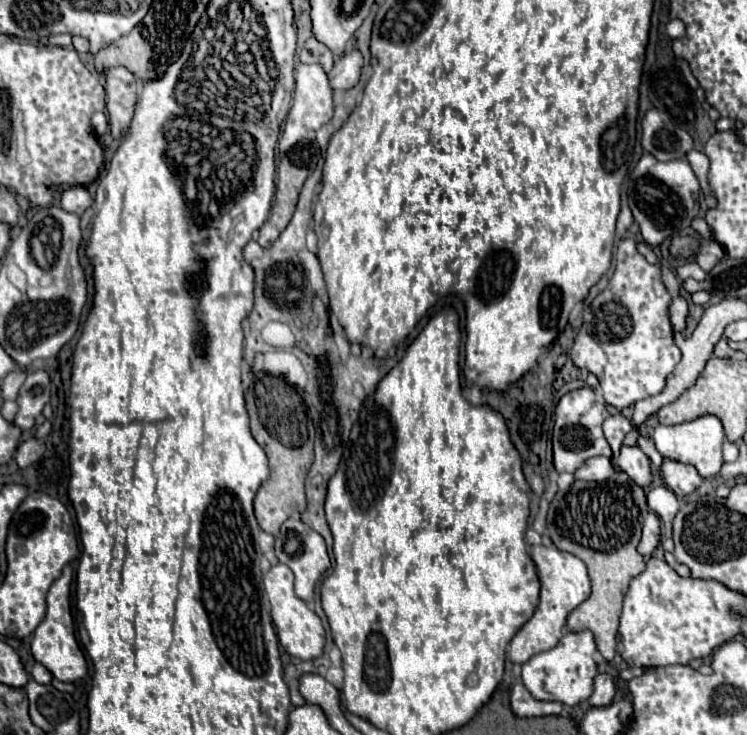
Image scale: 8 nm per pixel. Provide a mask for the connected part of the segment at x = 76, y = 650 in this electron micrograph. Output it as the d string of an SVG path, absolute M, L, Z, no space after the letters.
M67 565L62 576L52 584L48 592L48 610L42 620L42 624L36 628L34 638L32 638L32 656L36 662L48 668L48 672L58 678L60 682L76 682L86 676L88 666L86 666L86 655L81 646L76 642L74 634L74 620L72 620L72 608L70 608L70 582L74 578L74 570L71 565Z

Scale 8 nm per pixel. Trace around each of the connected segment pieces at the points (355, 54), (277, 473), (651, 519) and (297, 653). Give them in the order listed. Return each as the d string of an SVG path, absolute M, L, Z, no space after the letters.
M352 48L350 52L344 52L340 58L336 58L336 64L334 64L332 72L328 74L332 88L348 90L348 88L356 86L356 82L360 78L362 64L364 64L364 58L358 48Z
M252 388L248 392L248 412L250 412L250 426L252 426L252 434L256 438L256 442L264 448L268 460L270 460L270 478L266 482L262 482L256 498L254 498L254 514L256 520L260 524L260 528L272 536L278 534L282 522L292 514L292 512L304 512L306 510L306 496L304 496L304 478L310 470L310 464L314 462L314 452L312 452L312 444L310 440L300 446L300 448L288 448L284 444L280 444L278 440L274 440L266 428L262 426L260 418L258 418L258 410L254 404L254 396L252 396Z
M650 512L644 520L644 528L642 528L642 540L638 544L638 552L646 558L650 558L650 554L658 548L660 542L660 520L654 512Z
M276 564L272 566L266 574L264 574L264 588L272 606L272 622L276 626L278 632L278 640L284 646L284 650L300 660L312 660L322 656L322 648L324 648L324 628L322 628L322 620L316 616L314 610L308 608L308 604L304 600L300 600L294 594L294 576L292 570L286 564Z

